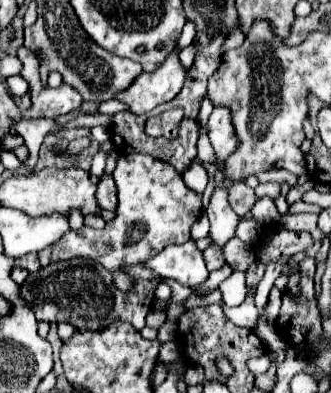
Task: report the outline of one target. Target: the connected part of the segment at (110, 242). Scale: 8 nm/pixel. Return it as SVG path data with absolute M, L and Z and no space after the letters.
M122 155L114 169L114 181L118 187L116 217L104 229L90 229L86 225L78 231L70 229L64 239L52 243L50 263L88 255L108 269L116 287L126 293L134 285L134 279L124 271L126 265L140 265L166 245L190 241L190 227L202 215L202 195L188 189L172 165L150 155Z

